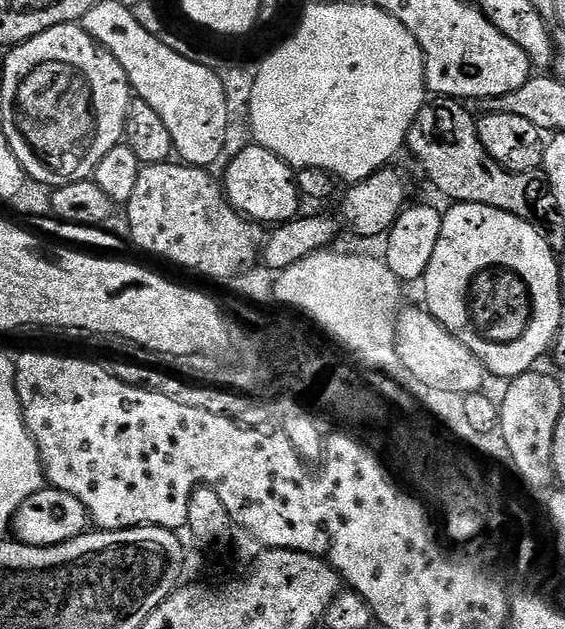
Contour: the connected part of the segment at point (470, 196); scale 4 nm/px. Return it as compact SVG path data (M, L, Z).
M436 96L425 101L408 133L407 153L412 153L420 161L420 166L428 173L429 180L449 198L447 200L449 203L486 204L510 212L519 218L539 219L540 201L546 198L548 190L548 181L543 169L530 172L510 172L506 168L502 168L502 164L498 164L498 160L494 160L494 156L490 156L490 152L486 152L486 148L482 148L476 127L477 119L472 118L471 112L464 106L467 105L461 99L443 96Z

